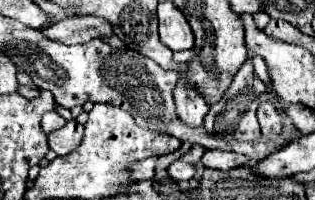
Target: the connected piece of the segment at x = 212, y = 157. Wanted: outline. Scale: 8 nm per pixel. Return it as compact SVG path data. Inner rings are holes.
M205 151L203 155L203 165L209 169L219 169L219 171L229 171L235 167L243 167L249 161L249 157L245 155L237 155L237 153L229 153L229 151Z

